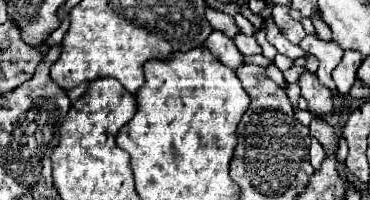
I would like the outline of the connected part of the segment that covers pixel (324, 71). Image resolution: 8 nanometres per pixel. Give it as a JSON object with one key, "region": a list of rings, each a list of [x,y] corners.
{"region":[[[309,34],[309,36],[305,36],[305,38],[299,42],[299,46],[301,46],[305,52],[313,54],[313,56],[319,60],[319,70],[317,70],[319,80],[321,80],[327,88],[331,88],[333,94],[337,94],[337,88],[335,88],[335,84],[333,84],[333,80],[331,80],[333,68],[335,68],[335,66],[341,62],[341,58],[343,58],[343,52],[337,48],[337,44],[325,42],[325,40],[321,40],[317,34]]]}

